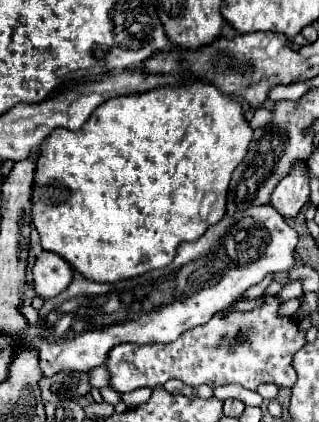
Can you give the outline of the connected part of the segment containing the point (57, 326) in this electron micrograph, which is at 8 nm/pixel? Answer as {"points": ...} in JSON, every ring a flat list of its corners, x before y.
{"points":[[272,205,250,207,246,209,246,215,250,217,250,227,246,229,254,231,252,261,238,263,226,255,222,271,216,267,224,237,244,219,244,213,236,213,224,217,218,225,212,225,198,241,182,243,178,255,166,269,148,271,140,277,116,283,76,279,62,295,48,299,40,309,38,325,24,333,34,341,34,347,40,349,42,373,50,377,58,371,90,371,104,365,108,351,118,343,146,345,176,341,184,331,198,327,214,313,228,309,246,289,260,283,268,273,288,271,294,265,298,233]]}

